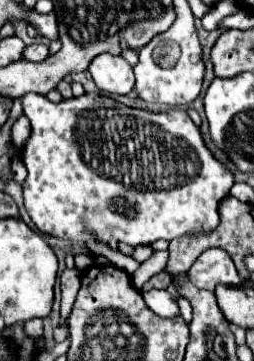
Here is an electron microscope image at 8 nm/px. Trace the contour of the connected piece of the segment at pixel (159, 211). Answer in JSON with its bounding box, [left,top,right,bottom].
[21,93,233,247]

